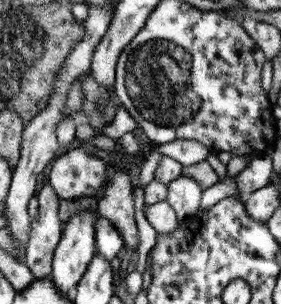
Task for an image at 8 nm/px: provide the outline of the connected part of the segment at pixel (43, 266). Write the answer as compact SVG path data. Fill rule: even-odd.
M49 182L40 185L36 197L39 210L36 218L31 217L31 238L23 264L27 265L36 278L45 278L52 273L54 250L63 237L64 223L57 217L60 197Z

